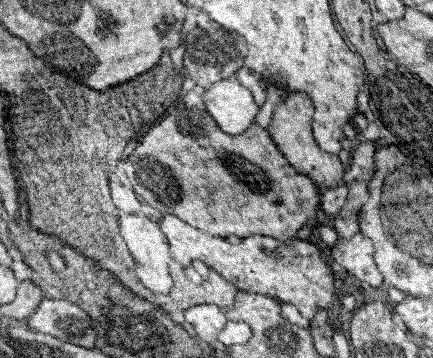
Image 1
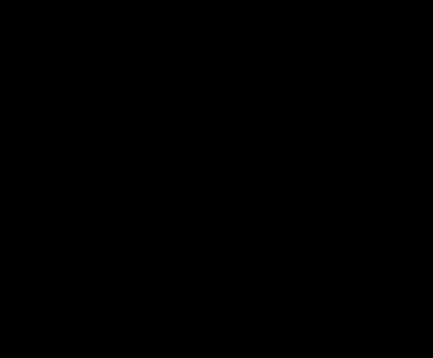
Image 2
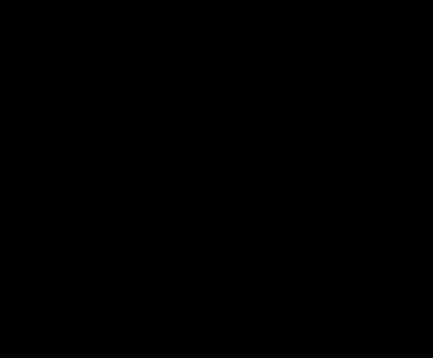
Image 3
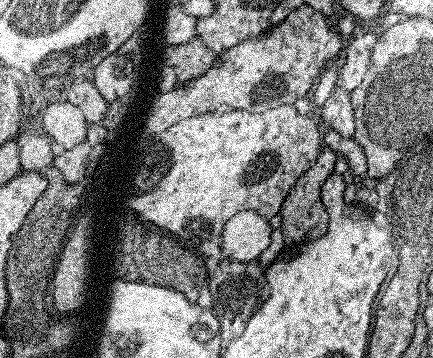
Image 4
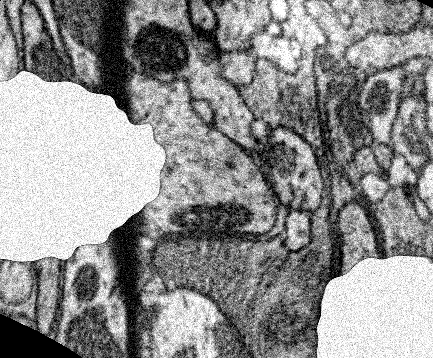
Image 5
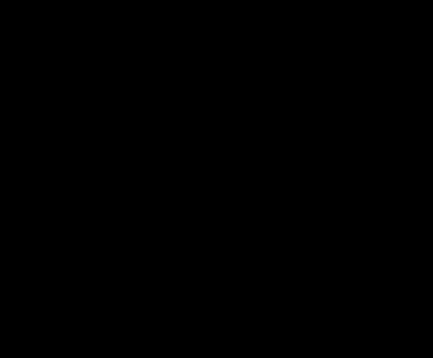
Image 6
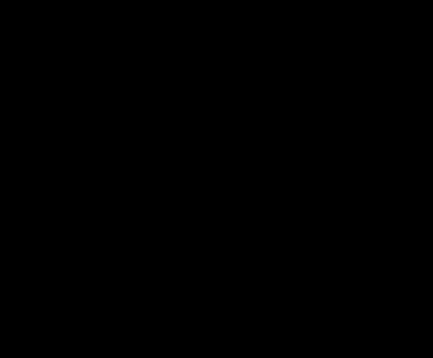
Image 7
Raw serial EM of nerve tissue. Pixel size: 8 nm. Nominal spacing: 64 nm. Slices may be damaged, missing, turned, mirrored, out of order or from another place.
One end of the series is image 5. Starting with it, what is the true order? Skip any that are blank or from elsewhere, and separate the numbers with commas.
5, 4, 1

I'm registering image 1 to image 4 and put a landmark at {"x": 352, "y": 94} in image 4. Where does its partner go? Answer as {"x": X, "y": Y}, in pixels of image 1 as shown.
{"x": 362, "y": 233}

